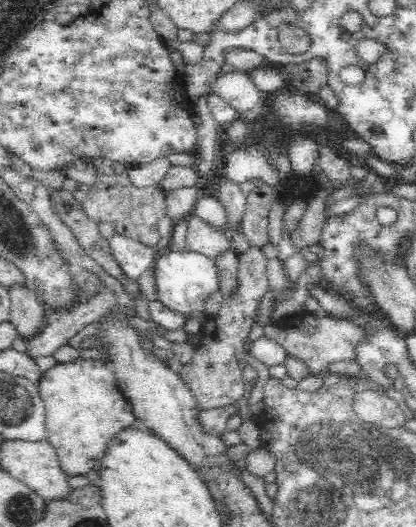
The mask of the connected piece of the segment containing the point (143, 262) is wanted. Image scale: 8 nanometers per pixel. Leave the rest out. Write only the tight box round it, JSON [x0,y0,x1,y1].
[109,235,170,281]

